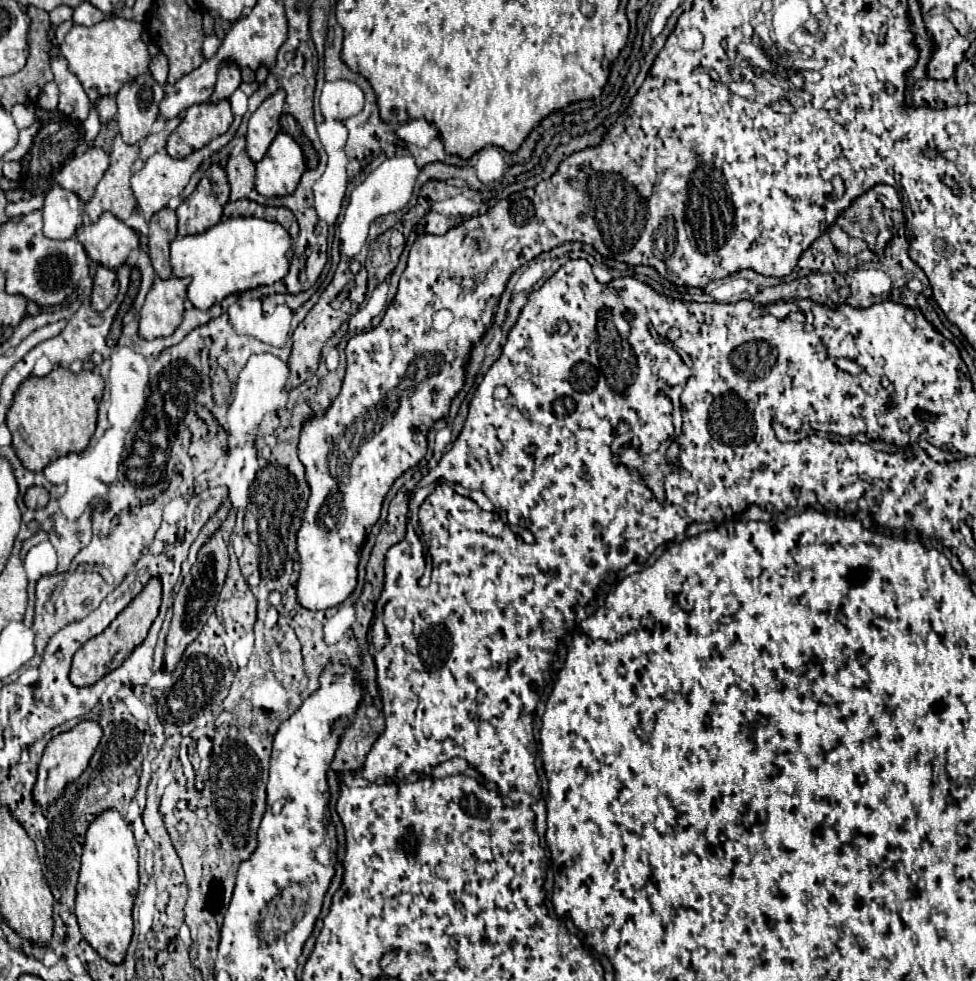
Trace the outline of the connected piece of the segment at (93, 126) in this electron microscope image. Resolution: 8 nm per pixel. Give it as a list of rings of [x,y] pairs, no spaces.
[[[91,108],[91,114],[89,114],[89,118],[83,122],[83,126],[85,126],[85,142],[89,144],[89,142],[95,140],[95,136],[97,136],[99,130],[101,130],[101,122],[99,122],[99,116],[97,116],[95,108]]]

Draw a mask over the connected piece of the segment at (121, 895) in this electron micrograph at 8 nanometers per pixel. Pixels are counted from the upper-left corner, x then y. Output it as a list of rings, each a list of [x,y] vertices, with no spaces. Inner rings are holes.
[[[105,810],[101,816],[97,816],[89,826],[83,844],[75,914],[83,938],[111,964],[123,962],[133,936],[131,908],[139,884],[137,860],[139,852],[133,830],[121,818],[121,814],[117,810]],[[109,944],[113,944],[113,950],[109,950]]]

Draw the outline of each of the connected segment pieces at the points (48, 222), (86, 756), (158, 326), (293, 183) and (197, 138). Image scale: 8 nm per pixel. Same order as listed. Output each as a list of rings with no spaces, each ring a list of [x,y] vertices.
[[[53,186],[43,204],[43,230],[45,236],[53,240],[75,238],[77,230],[85,222],[85,208],[77,194],[63,190],[61,186]]]
[[[83,720],[73,730],[55,736],[47,744],[47,748],[43,752],[43,758],[39,762],[39,774],[37,774],[37,782],[35,782],[35,788],[33,788],[33,802],[39,808],[53,806],[55,800],[67,788],[67,784],[75,782],[83,774],[83,770],[87,768],[87,764],[89,764],[95,748],[99,746],[99,740],[101,740],[101,726],[97,722]]]
[[[157,278],[149,290],[145,304],[141,308],[139,336],[145,340],[155,340],[161,336],[171,336],[183,320],[183,304],[187,298],[189,278]]]
[[[279,132],[265,158],[257,162],[255,188],[265,198],[289,196],[299,186],[303,172],[305,160],[301,148],[291,136]]]
[[[209,101],[196,104],[187,110],[177,130],[169,136],[167,152],[173,158],[187,158],[191,152],[207,146],[217,136],[225,134],[233,122],[229,102],[218,104]]]

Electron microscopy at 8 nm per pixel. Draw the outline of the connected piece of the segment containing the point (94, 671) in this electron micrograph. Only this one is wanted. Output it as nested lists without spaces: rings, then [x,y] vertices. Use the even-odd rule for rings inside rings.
[[[151,578],[151,582],[145,586],[145,590],[107,626],[107,630],[103,634],[91,638],[89,642],[85,642],[85,646],[81,646],[81,650],[77,650],[77,654],[73,656],[73,666],[71,666],[71,674],[69,674],[71,684],[79,686],[79,688],[93,686],[105,674],[119,668],[131,656],[131,652],[147,638],[147,630],[151,628],[153,620],[157,618],[159,604],[161,604],[161,584],[157,578]]]

